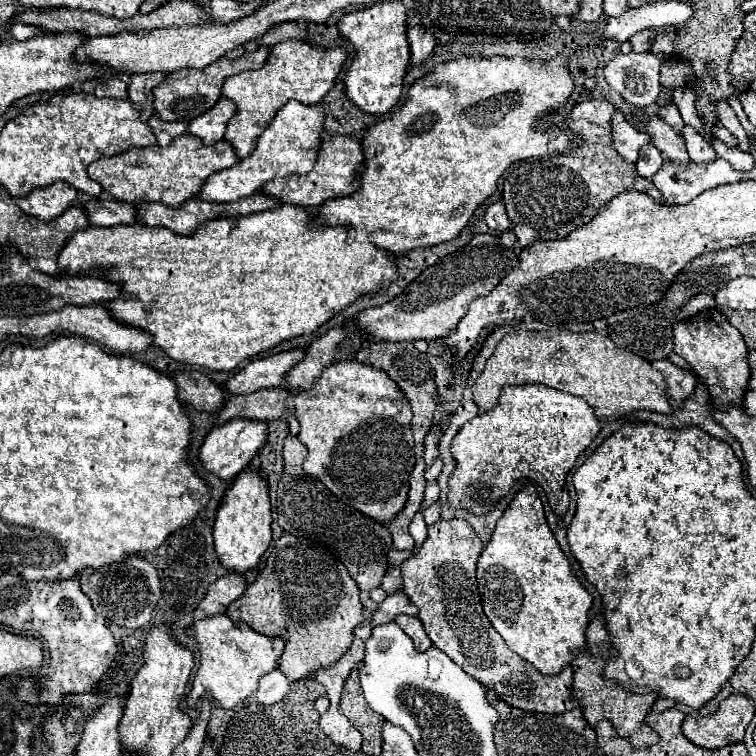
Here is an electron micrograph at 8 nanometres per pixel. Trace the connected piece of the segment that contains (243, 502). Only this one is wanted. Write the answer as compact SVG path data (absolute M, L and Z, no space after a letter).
M246 469L234 479L232 487L224 495L224 501L216 513L212 535L214 535L214 549L220 563L238 575L256 569L260 557L264 555L264 551L272 541L270 523L272 523L272 515L270 515L268 485L262 479L260 471Z

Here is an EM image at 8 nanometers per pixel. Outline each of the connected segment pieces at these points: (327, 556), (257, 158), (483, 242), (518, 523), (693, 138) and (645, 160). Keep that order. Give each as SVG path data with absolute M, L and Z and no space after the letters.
M284 533L276 541L270 557L266 559L266 567L258 573L256 581L246 587L244 595L230 603L226 615L236 625L244 623L266 637L280 637L286 641L284 653L278 659L278 669L284 671L284 675L288 675L290 681L308 679L318 669L326 669L332 663L336 663L344 655L344 651L348 651L348 647L352 645L354 627L358 627L364 621L358 585L356 581L352 581L346 567L328 549L308 539L294 537L290 533Z
M288 101L278 111L270 127L258 137L256 151L250 157L242 159L240 165L210 175L208 183L204 183L198 197L210 202L232 202L240 197L254 195L262 185L272 181L278 173L288 177L312 171L322 143L320 133L324 131L324 121L326 121L326 111L322 105L302 105L300 101Z
M490 233L476 235L466 247L446 255L436 265L428 267L420 277L416 277L402 295L394 301L372 307L354 317L354 323L368 331L374 339L384 341L432 341L446 337L466 315L468 305L482 295L488 295L508 271L514 271L518 263L518 251L506 247L500 237Z
M524 485L514 495L504 515L498 519L488 545L480 553L476 579L482 607L492 627L502 635L502 639L514 653L532 663L540 673L558 675L562 667L570 665L576 653L586 647L584 631L588 627L588 609L592 605L592 595L574 577L568 559L564 557L558 541L554 539L546 523L542 501L534 485Z
M684 125L684 129L680 129L680 135L684 137L686 151L688 151L692 161L696 161L696 163L704 163L706 161L708 163L708 161L716 159L716 151L712 149L712 145L700 133L696 133L696 129Z
M652 143L642 145L638 157L640 159L636 161L636 171L642 177L652 177L662 167L662 155L660 155L660 151Z

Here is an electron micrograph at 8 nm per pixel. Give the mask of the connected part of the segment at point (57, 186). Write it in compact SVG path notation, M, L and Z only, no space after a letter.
M56 181L50 187L30 191L26 197L16 199L16 203L24 213L48 221L72 207L76 195L78 191L72 185L68 185L66 181Z

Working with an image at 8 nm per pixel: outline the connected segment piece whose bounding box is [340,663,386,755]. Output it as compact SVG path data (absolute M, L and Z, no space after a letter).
M358 663L344 683L344 691L340 697L340 713L346 715L346 719L362 733L362 751L368 755L380 755L382 751L382 725L384 717L380 717L376 711L372 711L362 695L362 687L358 681L358 671L362 663Z

